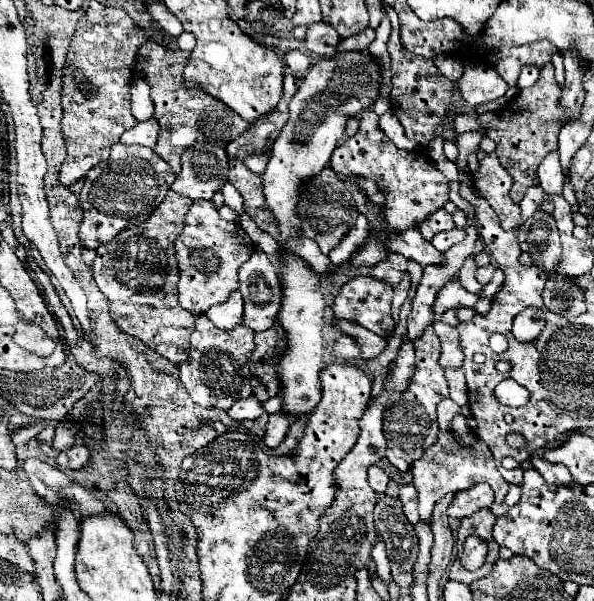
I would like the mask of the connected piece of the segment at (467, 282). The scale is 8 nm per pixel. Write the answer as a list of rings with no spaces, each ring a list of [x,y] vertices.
[[[467,257],[467,261],[463,263],[461,271],[459,271],[459,283],[471,291],[471,293],[479,293],[483,287],[479,285],[479,281],[475,279],[475,271],[477,271],[477,265],[473,261],[473,257]]]

